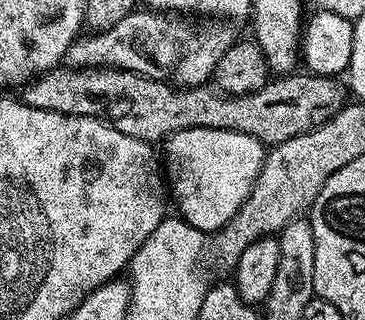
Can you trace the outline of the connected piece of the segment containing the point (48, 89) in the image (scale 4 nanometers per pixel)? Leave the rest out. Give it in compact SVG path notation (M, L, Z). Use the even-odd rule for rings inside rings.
M56 67L26 82L21 99L29 107L96 117L117 127L117 131L125 131L125 135L133 135L133 139L152 143L162 142L177 131L201 127L241 131L253 135L264 146L274 147L285 139L313 131L341 108L339 81L334 76L299 72L272 76L265 87L252 93L224 93L210 84L180 87L170 80L137 75L128 69Z

